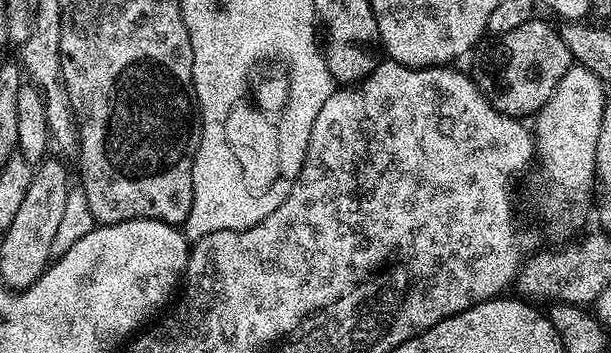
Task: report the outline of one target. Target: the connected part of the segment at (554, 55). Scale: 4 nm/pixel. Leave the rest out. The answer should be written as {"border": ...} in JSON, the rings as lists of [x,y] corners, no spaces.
{"border":[[[540,19],[523,23],[523,27],[515,27],[515,31],[499,33],[492,39],[482,40],[476,46],[472,57],[474,65],[473,69],[471,68],[471,76],[481,94],[491,103],[491,107],[495,107],[503,115],[518,119],[532,118],[549,102],[559,79],[567,75],[571,64],[569,48],[567,43],[563,43],[560,32],[556,28],[552,29],[547,22],[540,21]]]}

